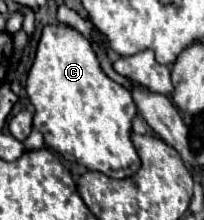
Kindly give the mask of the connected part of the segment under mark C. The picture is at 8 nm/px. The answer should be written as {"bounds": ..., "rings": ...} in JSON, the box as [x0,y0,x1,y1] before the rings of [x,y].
{"bounds":[26,24,140,178],"rings":[[[66,24],[42,28],[36,58],[26,80],[26,94],[36,108],[34,128],[42,132],[46,146],[66,160],[80,162],[88,170],[98,170],[110,178],[136,174],[140,158],[130,140],[132,118],[136,116],[132,94],[104,74],[90,40],[78,30]]]}

